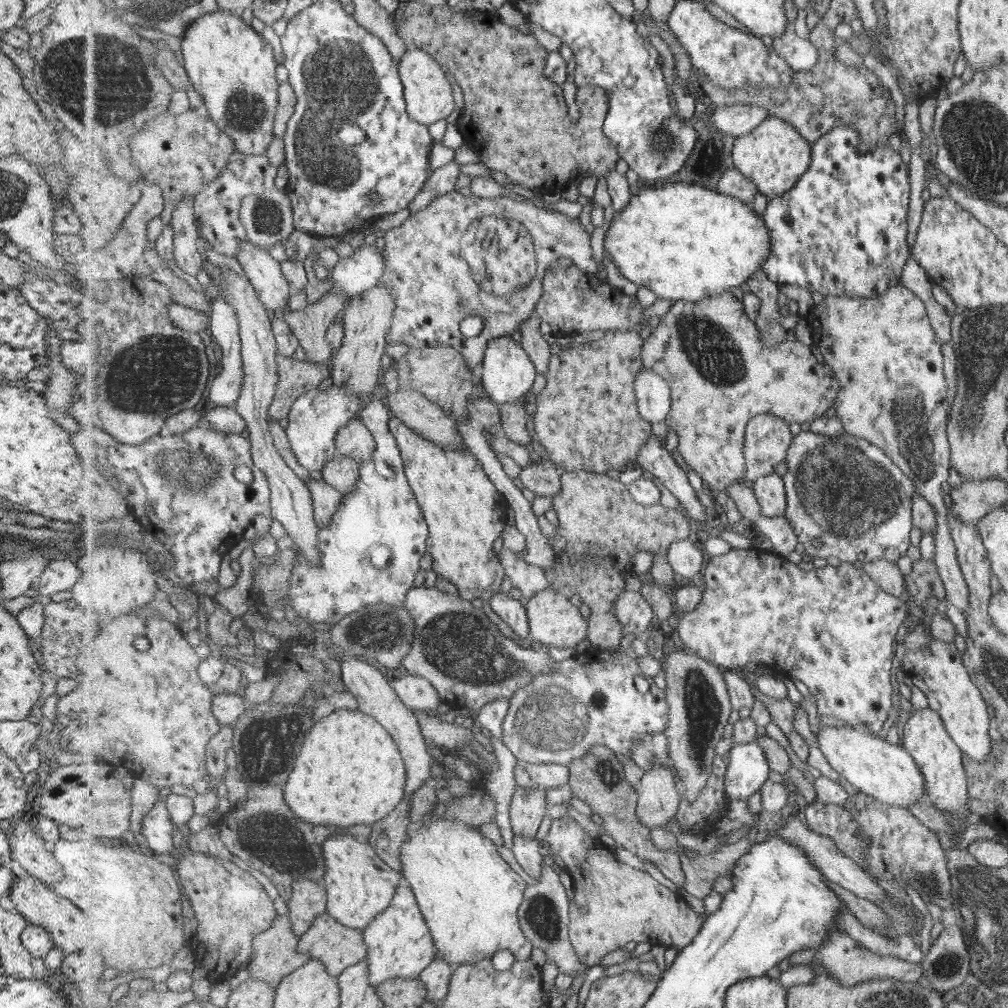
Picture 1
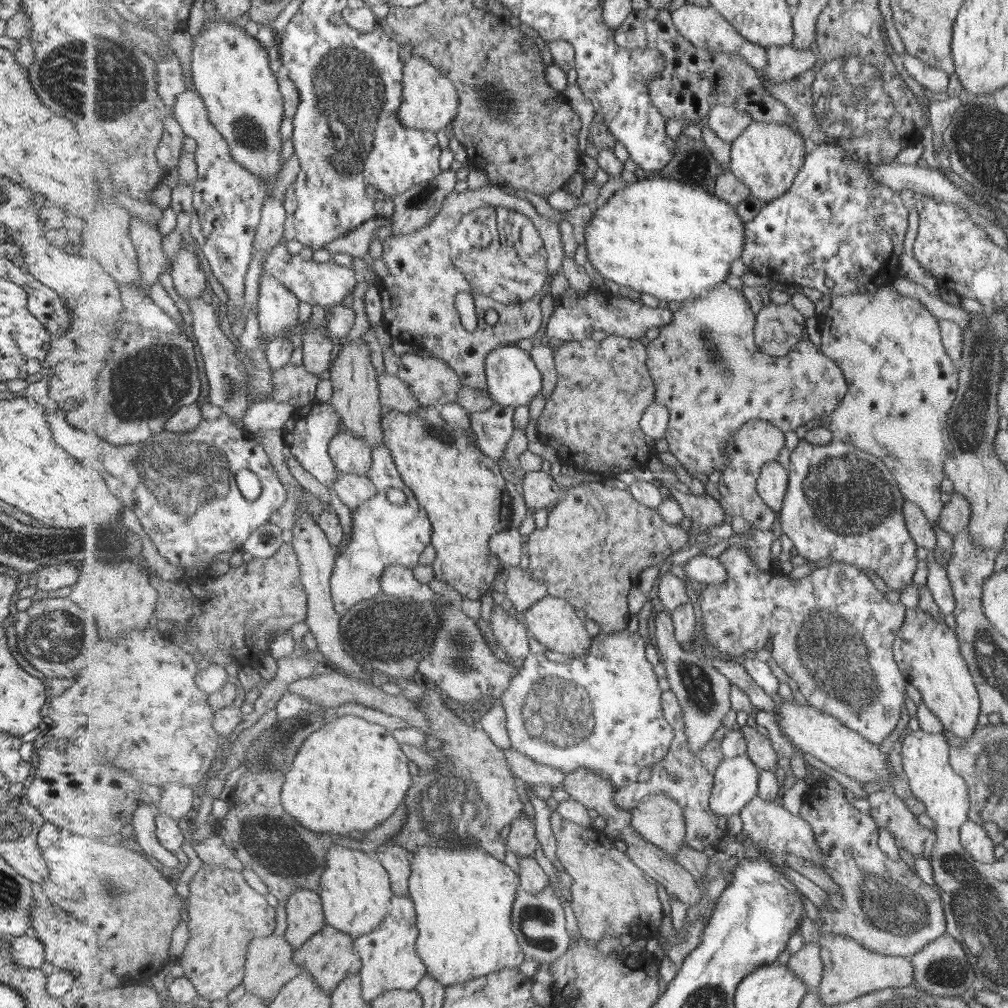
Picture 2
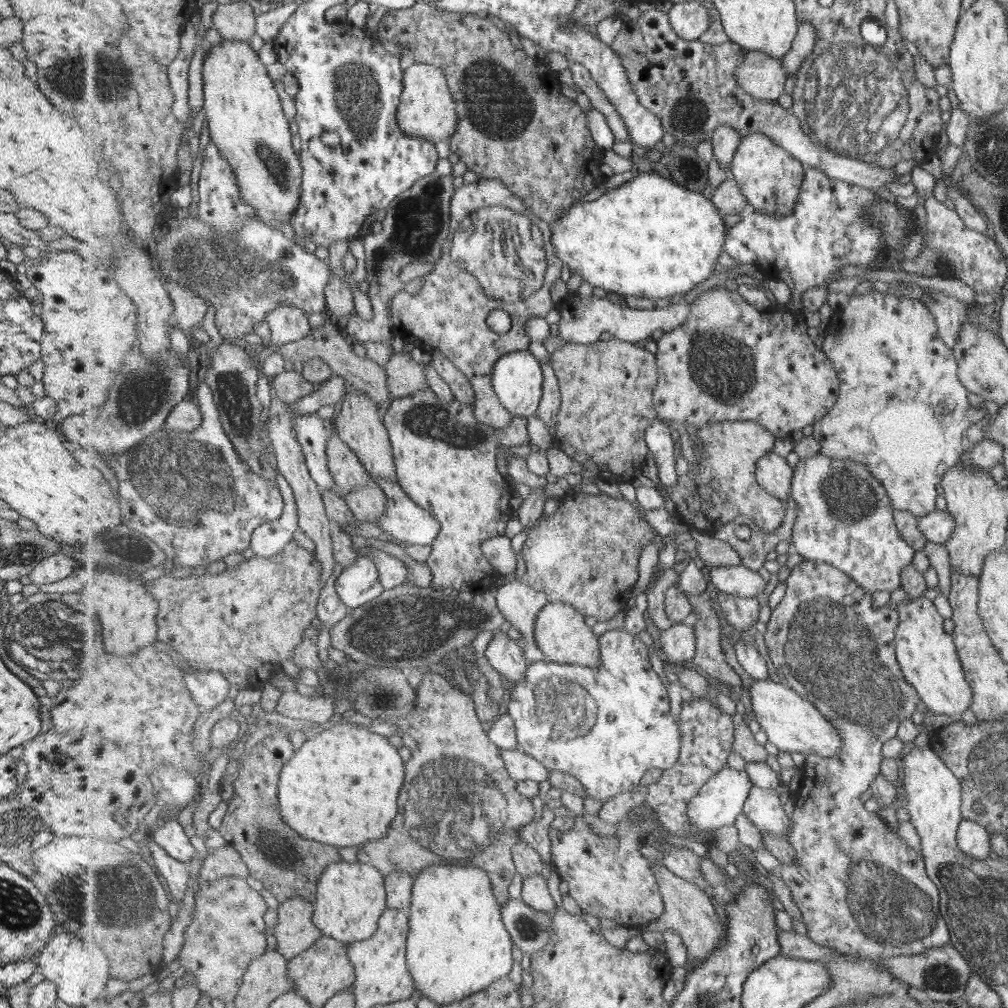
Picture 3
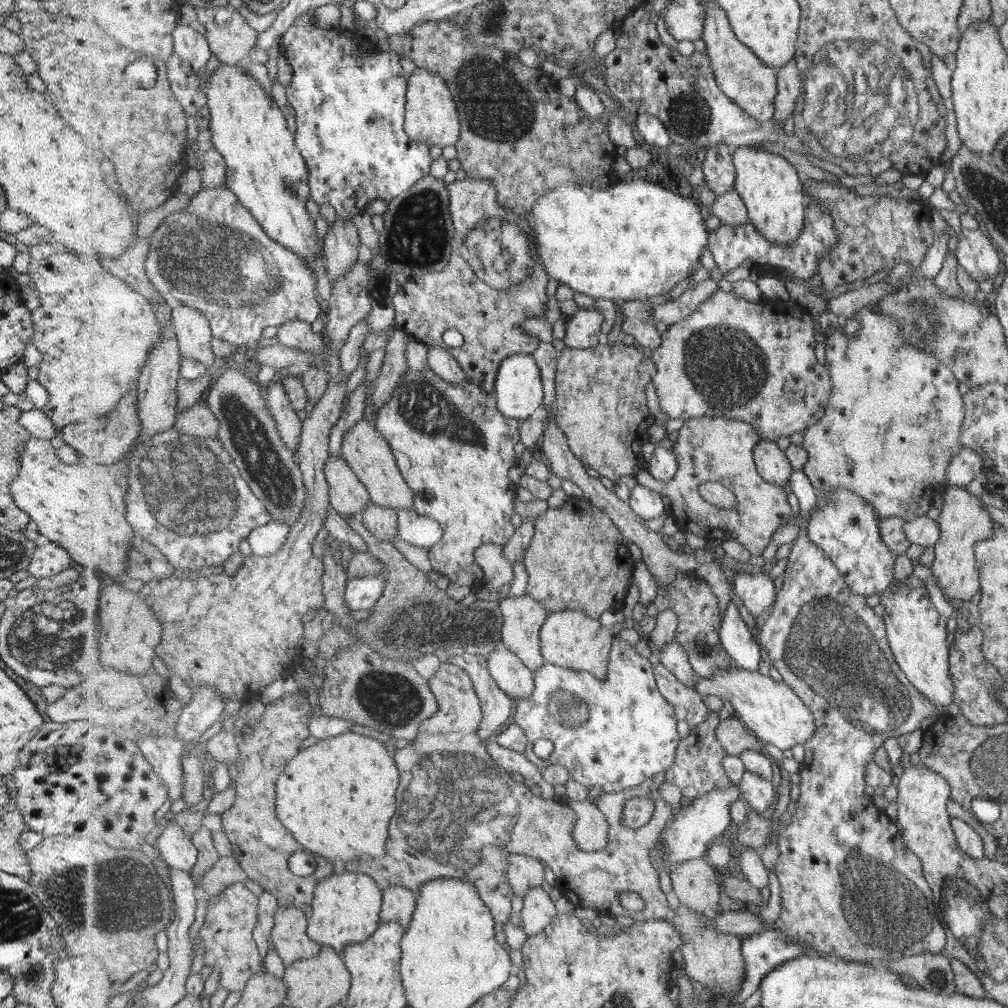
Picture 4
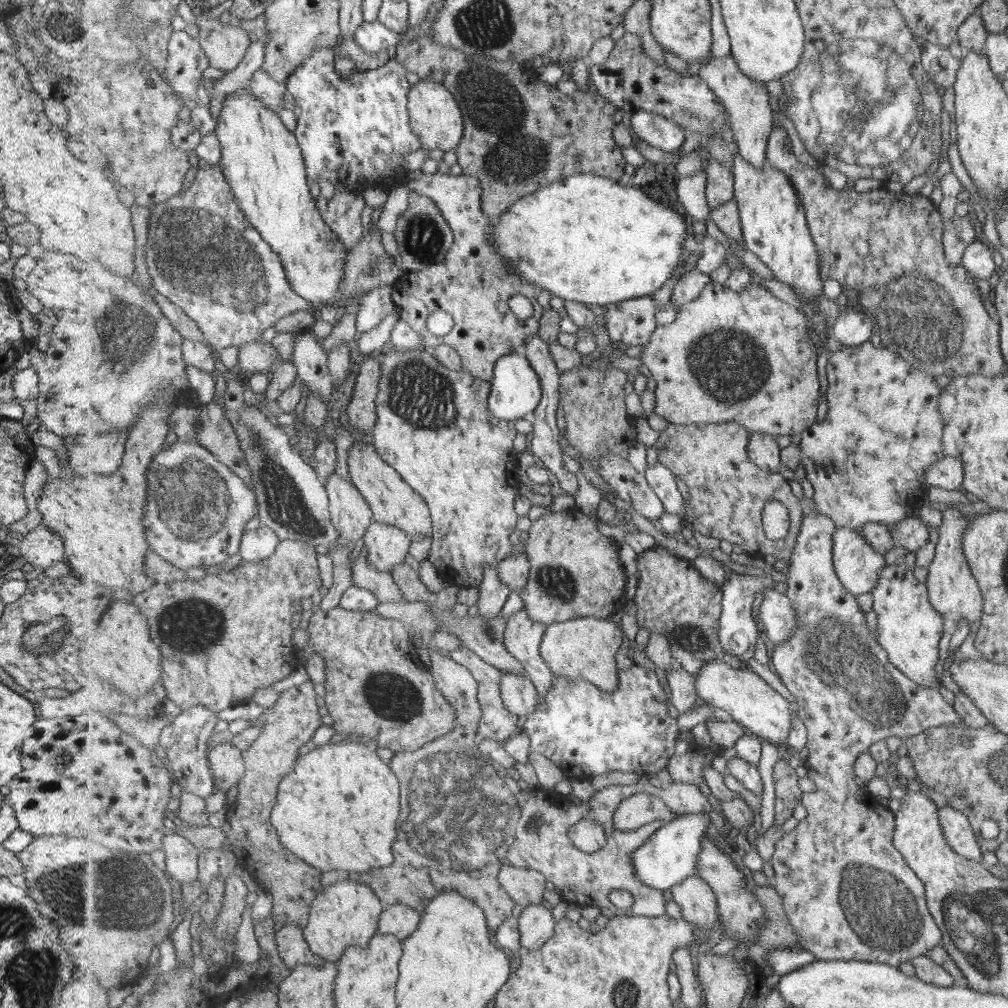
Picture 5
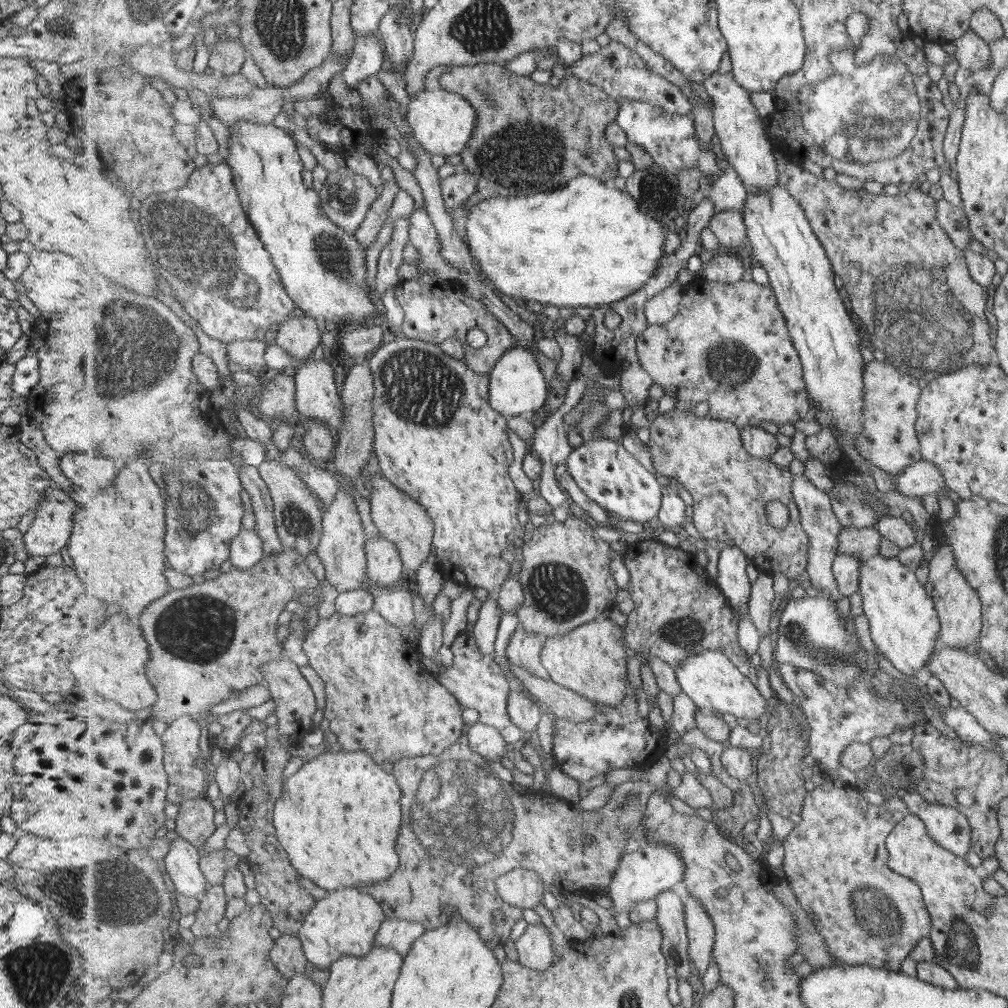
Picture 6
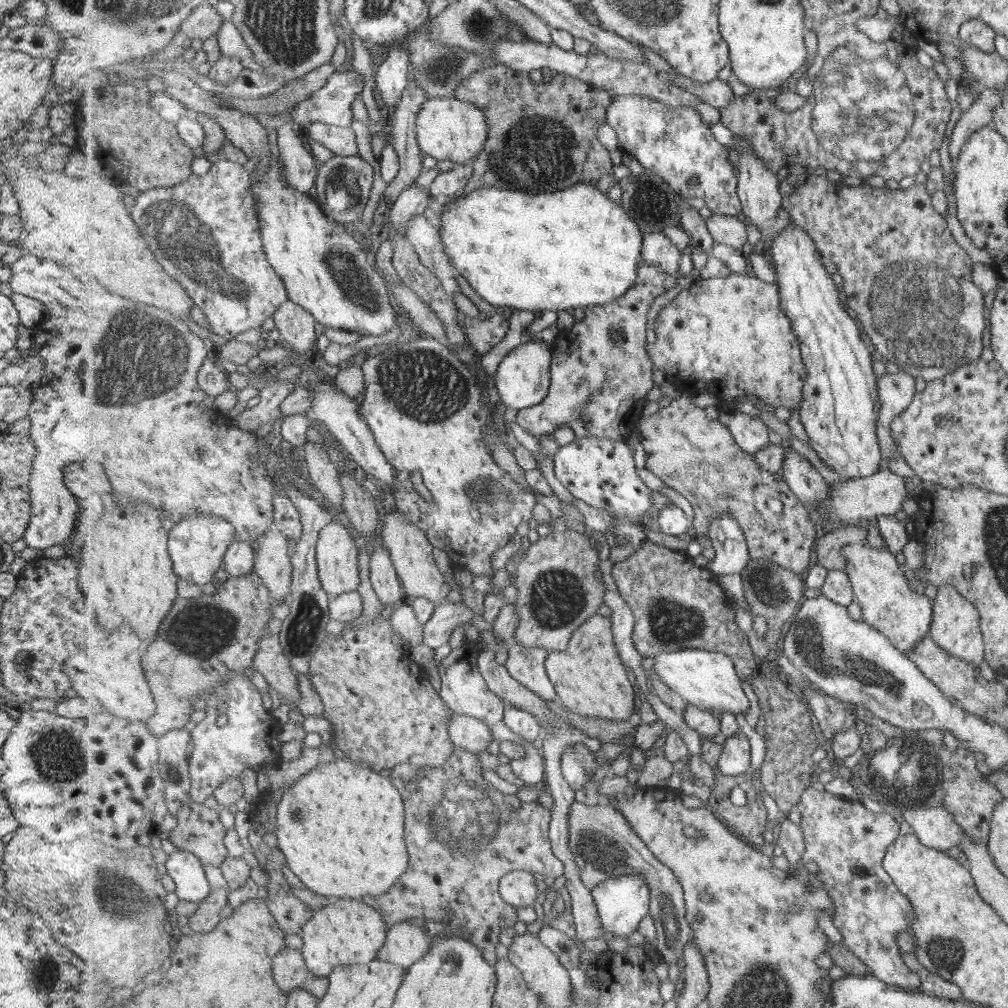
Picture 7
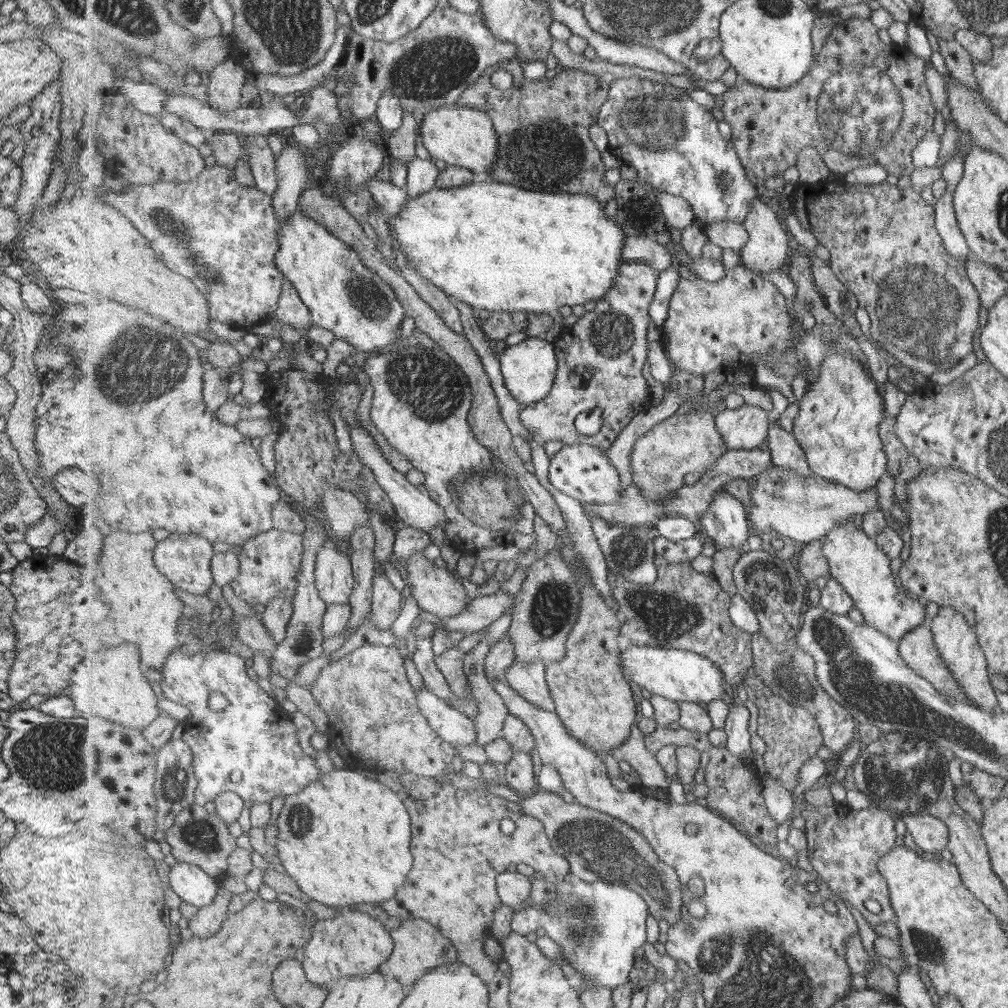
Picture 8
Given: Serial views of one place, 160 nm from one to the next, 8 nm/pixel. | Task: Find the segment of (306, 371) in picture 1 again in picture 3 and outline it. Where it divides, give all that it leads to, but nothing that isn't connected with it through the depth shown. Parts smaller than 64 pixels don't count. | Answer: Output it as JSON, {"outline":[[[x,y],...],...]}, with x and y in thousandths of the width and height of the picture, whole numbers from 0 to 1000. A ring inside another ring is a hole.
{"outline":[[[281,369],[268,377],[270,391],[285,400],[294,400],[315,386],[315,381],[306,378],[297,369]]]}

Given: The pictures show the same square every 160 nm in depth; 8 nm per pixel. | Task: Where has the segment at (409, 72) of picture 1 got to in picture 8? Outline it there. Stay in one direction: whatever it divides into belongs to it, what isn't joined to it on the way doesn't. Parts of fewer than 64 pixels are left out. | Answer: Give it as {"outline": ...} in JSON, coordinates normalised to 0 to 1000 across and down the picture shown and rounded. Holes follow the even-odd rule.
{"outline":[[[458,102],[439,104],[420,115],[416,124],[419,144],[430,159],[438,159],[443,165],[459,166],[473,173],[487,173],[486,169],[494,158],[495,136],[484,111]]]}

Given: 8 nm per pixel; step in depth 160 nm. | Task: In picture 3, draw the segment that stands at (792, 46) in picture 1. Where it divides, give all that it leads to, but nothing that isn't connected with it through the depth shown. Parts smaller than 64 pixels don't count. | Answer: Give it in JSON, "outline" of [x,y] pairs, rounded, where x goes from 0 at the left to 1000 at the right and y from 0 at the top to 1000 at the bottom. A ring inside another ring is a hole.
{"outline":[[[740,49],[740,54],[734,56],[731,65],[730,74],[737,91],[745,92],[753,99],[769,101],[775,97],[782,76],[776,59]]]}

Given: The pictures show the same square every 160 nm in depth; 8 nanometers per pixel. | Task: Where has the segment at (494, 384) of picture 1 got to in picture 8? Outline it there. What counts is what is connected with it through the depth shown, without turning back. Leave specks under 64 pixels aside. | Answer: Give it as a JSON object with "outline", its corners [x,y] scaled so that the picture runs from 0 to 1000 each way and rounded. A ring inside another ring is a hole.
{"outline":[[[521,335],[512,342],[503,343],[502,347],[496,353],[502,384],[517,401],[526,402],[546,393],[555,366],[551,346],[549,336]]]}

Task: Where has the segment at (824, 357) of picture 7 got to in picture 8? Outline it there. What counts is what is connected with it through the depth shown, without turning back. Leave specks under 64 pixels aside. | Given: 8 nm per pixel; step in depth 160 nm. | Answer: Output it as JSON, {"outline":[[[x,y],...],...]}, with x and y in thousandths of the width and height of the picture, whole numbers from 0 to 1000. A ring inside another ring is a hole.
{"outline":[[[832,345],[828,351],[820,353],[812,376],[801,382],[788,416],[787,431],[798,444],[808,470],[845,484],[848,488],[860,488],[881,467],[881,450],[873,432],[873,421],[879,413],[878,397],[868,381],[850,354],[842,347]]]}

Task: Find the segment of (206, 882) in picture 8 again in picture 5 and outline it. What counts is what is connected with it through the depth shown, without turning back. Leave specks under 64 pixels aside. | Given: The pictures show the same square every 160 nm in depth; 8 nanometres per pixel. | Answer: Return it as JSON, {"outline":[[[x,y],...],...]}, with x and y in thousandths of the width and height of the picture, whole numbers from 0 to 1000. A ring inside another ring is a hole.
{"outline":[[[167,824],[162,833],[161,843],[166,866],[180,879],[197,869],[197,850],[200,843],[191,839],[186,831]]]}

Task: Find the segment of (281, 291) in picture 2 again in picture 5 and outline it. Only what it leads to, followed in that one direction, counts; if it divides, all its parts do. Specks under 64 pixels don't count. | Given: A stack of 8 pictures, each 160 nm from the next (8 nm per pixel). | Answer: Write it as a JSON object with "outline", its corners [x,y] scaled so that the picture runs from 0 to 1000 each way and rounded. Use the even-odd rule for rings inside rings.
{"outline":[[[306,326],[295,331],[292,346],[296,375],[305,382],[307,390],[317,391],[326,402],[332,385],[325,349],[319,339]]]}

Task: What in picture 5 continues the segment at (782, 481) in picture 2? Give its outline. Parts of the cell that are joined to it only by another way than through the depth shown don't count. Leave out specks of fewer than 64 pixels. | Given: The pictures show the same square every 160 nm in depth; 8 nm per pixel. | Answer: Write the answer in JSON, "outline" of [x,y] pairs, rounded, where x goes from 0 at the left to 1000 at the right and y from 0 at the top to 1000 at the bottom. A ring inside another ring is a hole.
{"outline":[[[763,429],[745,430],[742,449],[751,462],[773,470],[780,469],[776,460],[775,447],[769,432]]]}

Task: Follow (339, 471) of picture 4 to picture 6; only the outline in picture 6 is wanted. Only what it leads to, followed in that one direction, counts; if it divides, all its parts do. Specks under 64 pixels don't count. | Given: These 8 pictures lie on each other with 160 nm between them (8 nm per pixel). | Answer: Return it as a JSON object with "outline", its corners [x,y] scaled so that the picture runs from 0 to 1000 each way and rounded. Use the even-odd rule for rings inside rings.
{"outline":[[[336,486],[332,497],[321,509],[321,529],[314,544],[316,558],[320,561],[321,573],[326,574],[337,587],[360,583],[365,571],[363,553],[362,522],[349,492],[344,487]]]}

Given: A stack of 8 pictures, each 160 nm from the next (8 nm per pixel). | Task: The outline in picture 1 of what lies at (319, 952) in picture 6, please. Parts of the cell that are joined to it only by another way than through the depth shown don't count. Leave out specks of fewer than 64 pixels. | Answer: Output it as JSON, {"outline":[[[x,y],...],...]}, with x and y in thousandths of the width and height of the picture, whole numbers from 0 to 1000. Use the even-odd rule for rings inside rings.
{"outline":[[[332,821],[332,826],[319,839],[323,857],[322,881],[325,883],[324,905],[342,919],[362,923],[388,896],[395,880],[401,876],[401,868],[385,858],[367,837],[362,823]]]}

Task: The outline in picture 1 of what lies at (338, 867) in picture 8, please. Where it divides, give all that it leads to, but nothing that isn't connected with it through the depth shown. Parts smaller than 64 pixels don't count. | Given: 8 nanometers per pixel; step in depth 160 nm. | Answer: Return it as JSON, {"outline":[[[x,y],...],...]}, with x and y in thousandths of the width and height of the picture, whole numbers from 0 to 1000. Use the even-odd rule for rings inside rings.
{"outline":[[[356,703],[333,704],[309,721],[292,766],[280,782],[282,794],[294,811],[309,817],[363,823],[394,802],[404,776],[405,764],[389,728]]]}

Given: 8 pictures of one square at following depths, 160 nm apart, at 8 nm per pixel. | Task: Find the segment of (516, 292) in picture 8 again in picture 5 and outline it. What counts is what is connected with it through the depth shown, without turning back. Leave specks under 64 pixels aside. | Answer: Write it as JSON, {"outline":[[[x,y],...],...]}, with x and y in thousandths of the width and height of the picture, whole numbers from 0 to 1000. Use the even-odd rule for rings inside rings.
{"outline":[[[578,172],[575,174],[566,174],[561,178],[561,183],[553,183],[553,185],[542,185],[541,187],[534,188],[529,191],[529,194],[521,194],[509,202],[505,210],[499,211],[495,214],[494,220],[489,220],[489,229],[487,229],[487,240],[493,248],[493,252],[497,256],[501,256],[503,264],[510,266],[517,278],[525,280],[525,282],[533,282],[537,288],[542,288],[546,293],[549,293],[559,299],[570,298],[570,300],[578,300],[580,302],[593,302],[602,305],[607,301],[615,301],[619,298],[636,297],[636,294],[643,294],[656,289],[660,281],[668,277],[671,266],[676,261],[676,255],[680,248],[680,239],[682,234],[687,233],[685,227],[685,216],[683,213],[674,212],[672,207],[666,203],[661,203],[655,198],[649,197],[644,194],[643,190],[638,188],[633,188],[628,184],[613,183],[611,180],[602,176],[594,175],[590,172]]]}

